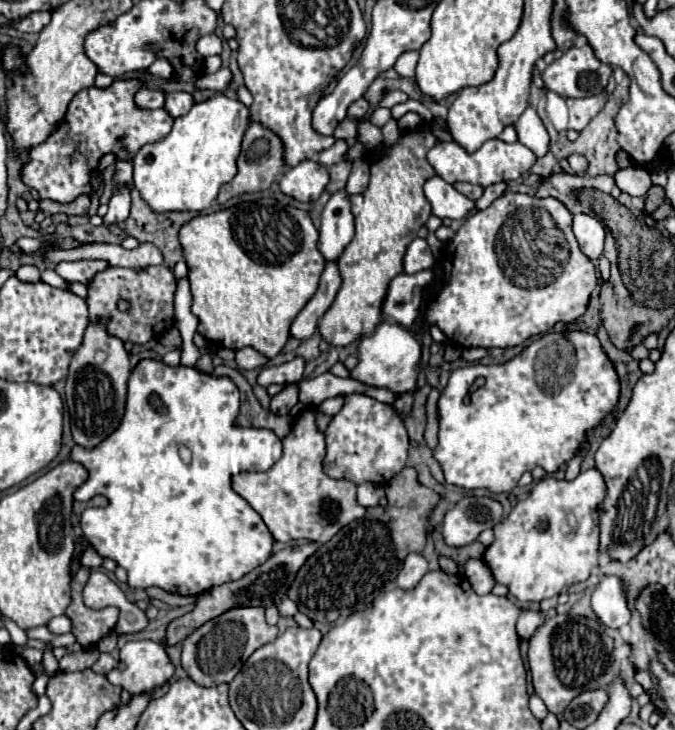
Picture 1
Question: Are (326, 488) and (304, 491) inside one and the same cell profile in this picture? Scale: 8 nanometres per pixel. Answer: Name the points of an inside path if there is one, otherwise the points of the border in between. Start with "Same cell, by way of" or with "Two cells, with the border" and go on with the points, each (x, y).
Same cell, by way of (316, 492)

